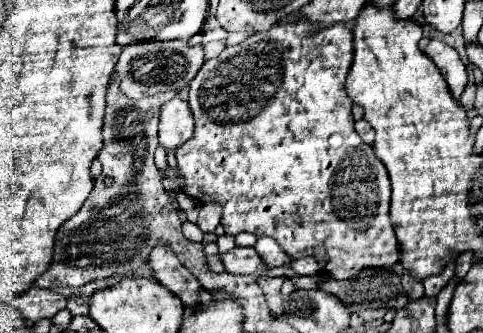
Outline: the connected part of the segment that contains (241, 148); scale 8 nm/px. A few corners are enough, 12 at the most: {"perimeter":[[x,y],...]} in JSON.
{"perimeter":[[345,24],[189,84],[185,194],[335,280],[393,268]]}

